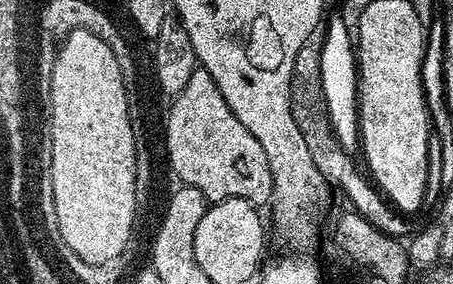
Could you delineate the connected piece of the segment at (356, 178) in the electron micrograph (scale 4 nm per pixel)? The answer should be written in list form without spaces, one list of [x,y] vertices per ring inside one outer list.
[[[320,24],[316,28],[312,28],[312,32],[308,32],[304,44],[300,44],[300,52],[296,52],[296,60],[292,64],[292,80],[290,81],[292,120],[296,120],[296,128],[300,128],[300,136],[304,136],[304,144],[308,144],[308,153],[312,156],[312,164],[316,164],[316,168],[320,168],[326,181],[337,193],[339,190],[351,202],[349,205],[352,210],[362,216],[364,220],[368,220],[368,223],[374,225],[380,232],[401,239],[411,233],[412,227],[402,219],[405,217],[397,209],[388,205],[387,199],[375,189],[371,179],[363,173],[360,166],[360,171],[358,171],[357,164],[353,162],[355,159],[341,149],[330,129],[325,96],[322,94],[321,88],[320,52],[324,48],[325,36],[325,25]]]

